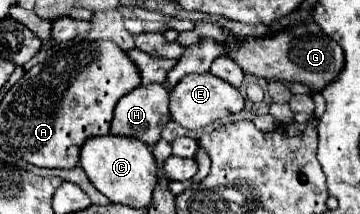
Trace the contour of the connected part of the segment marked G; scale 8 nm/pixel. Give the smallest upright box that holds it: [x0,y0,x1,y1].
[177,20,343,90]

